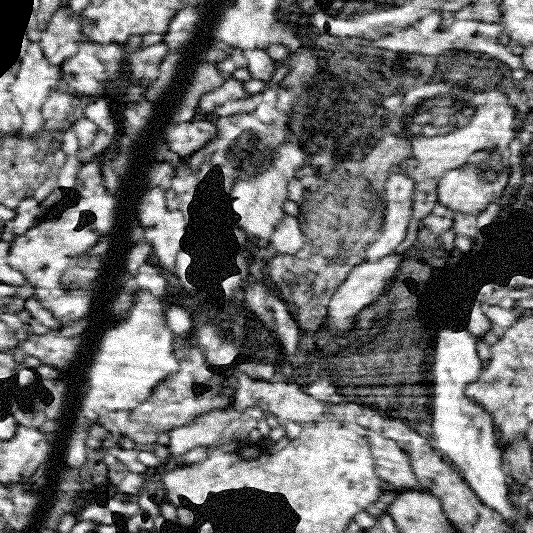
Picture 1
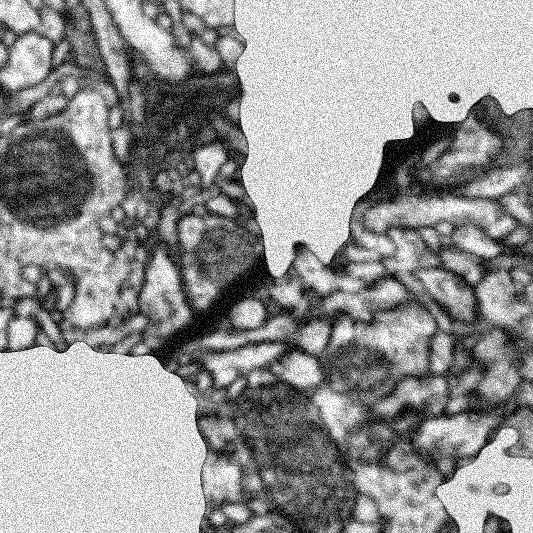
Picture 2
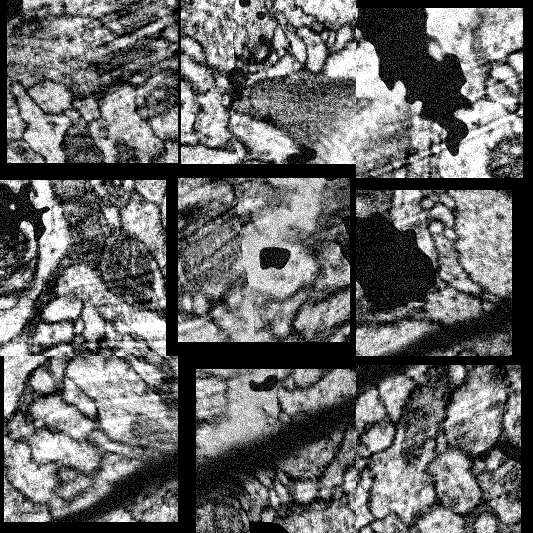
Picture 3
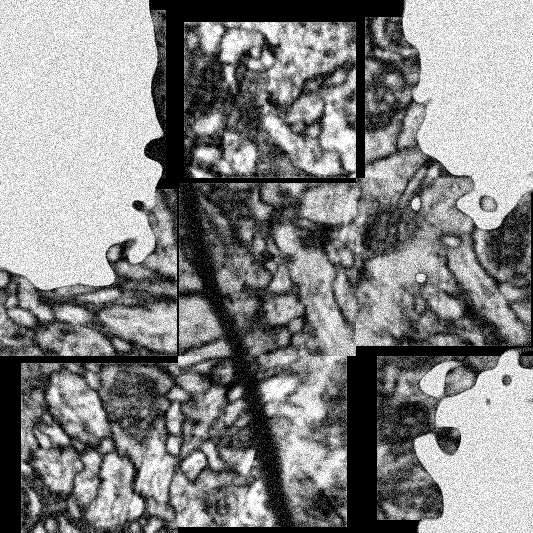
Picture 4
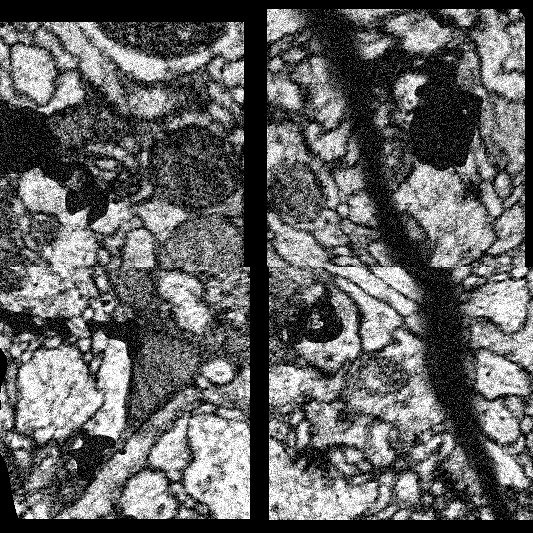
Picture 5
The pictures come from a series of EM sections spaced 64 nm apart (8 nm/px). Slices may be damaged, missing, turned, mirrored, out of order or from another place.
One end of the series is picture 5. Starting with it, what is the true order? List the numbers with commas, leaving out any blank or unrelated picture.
5, 1, 3, 4, 2

